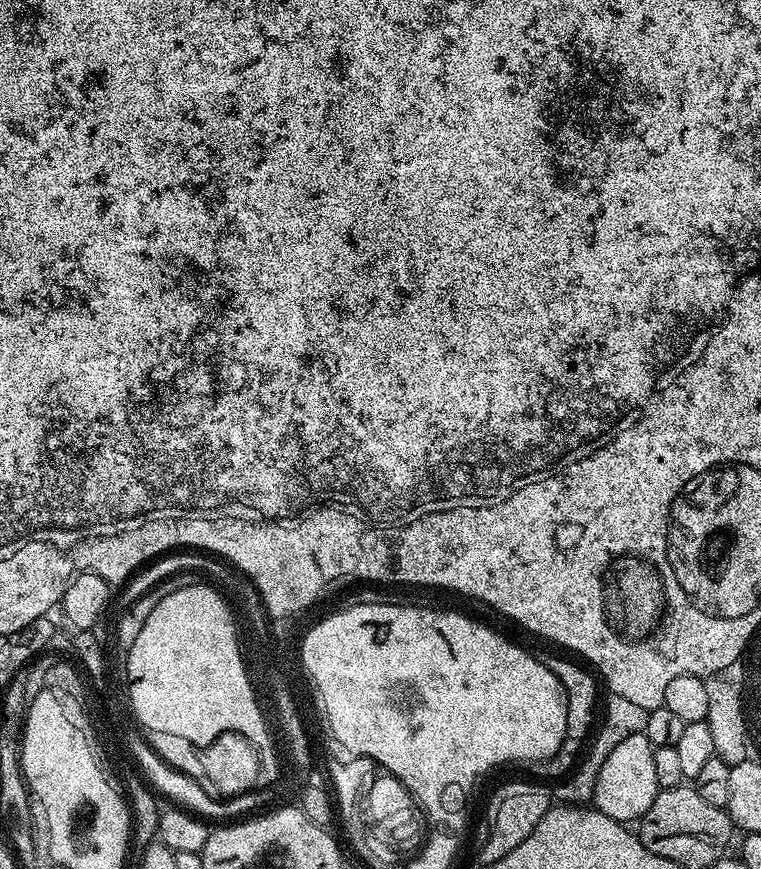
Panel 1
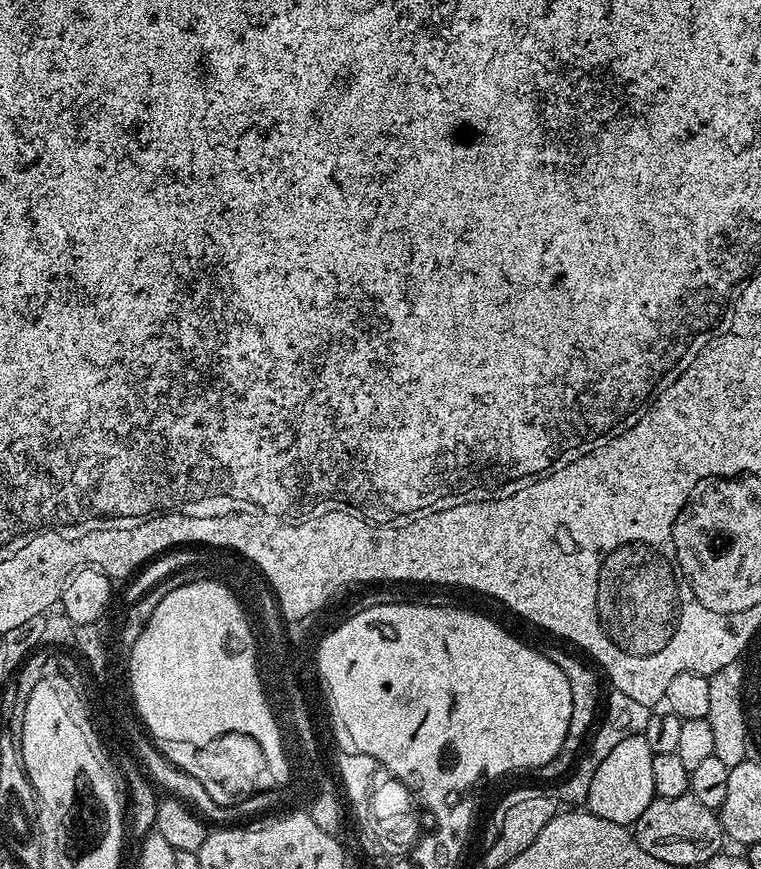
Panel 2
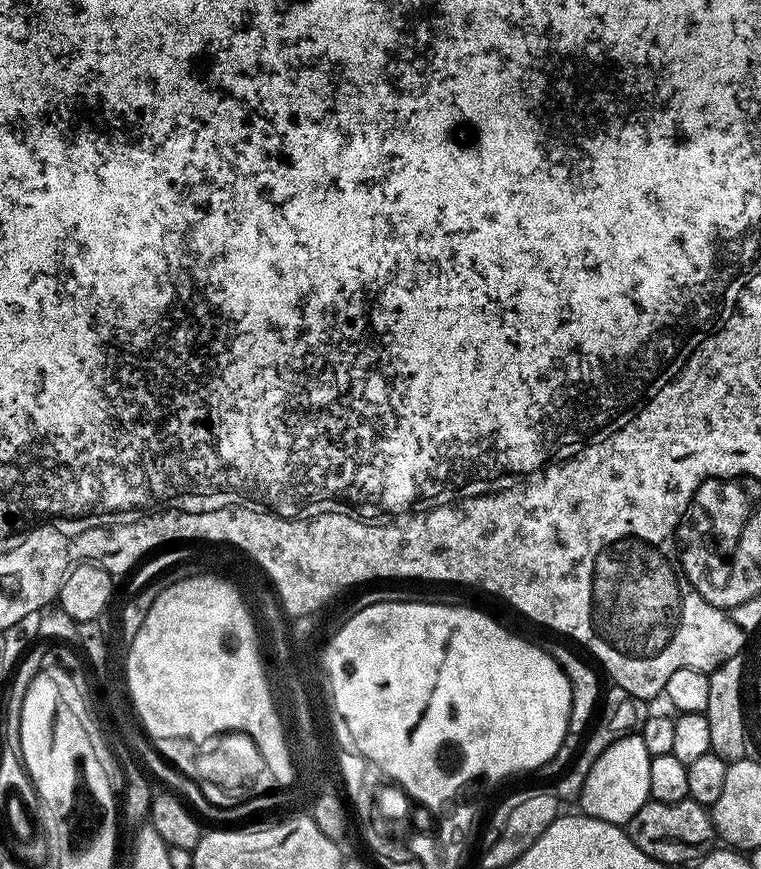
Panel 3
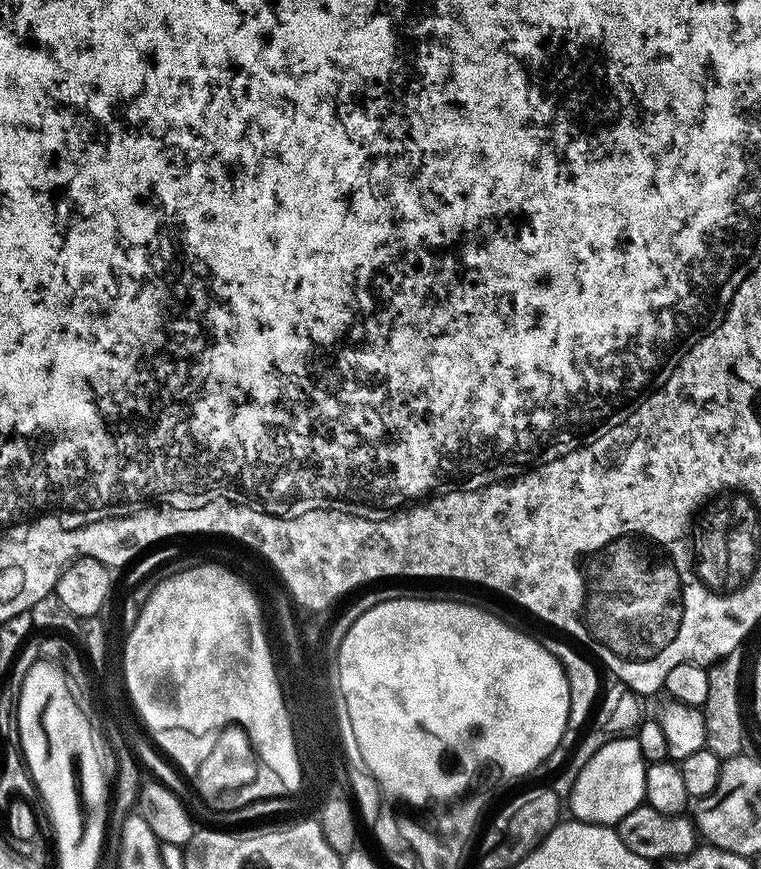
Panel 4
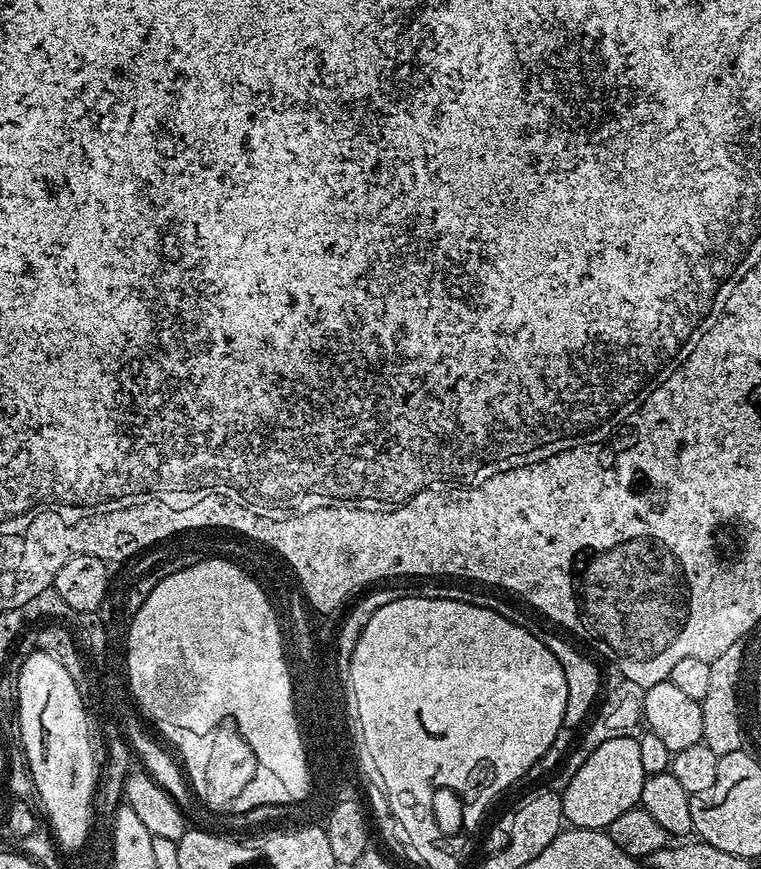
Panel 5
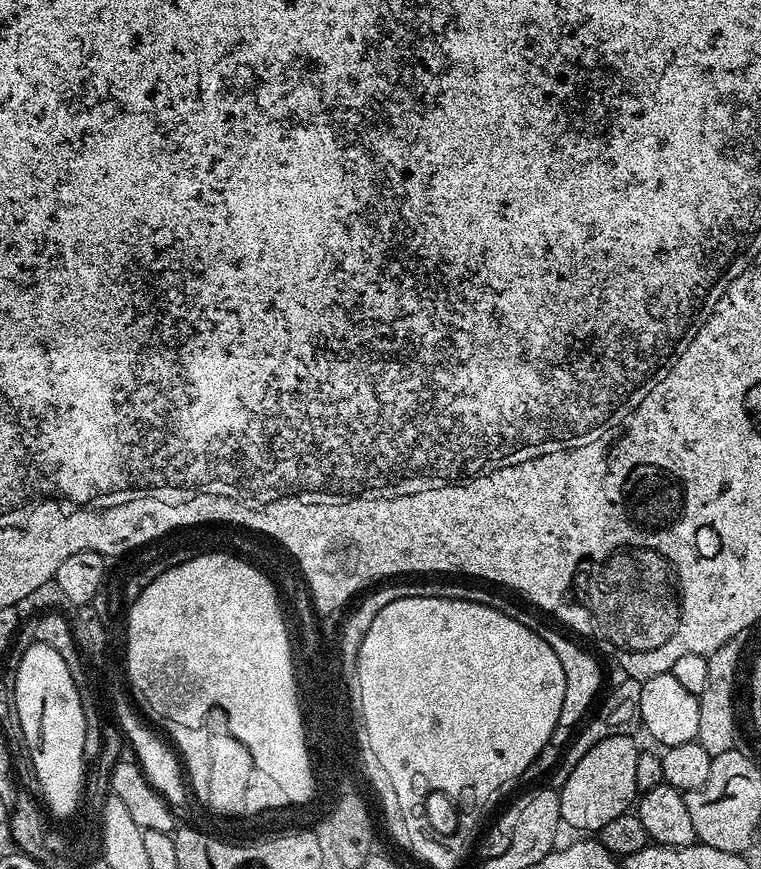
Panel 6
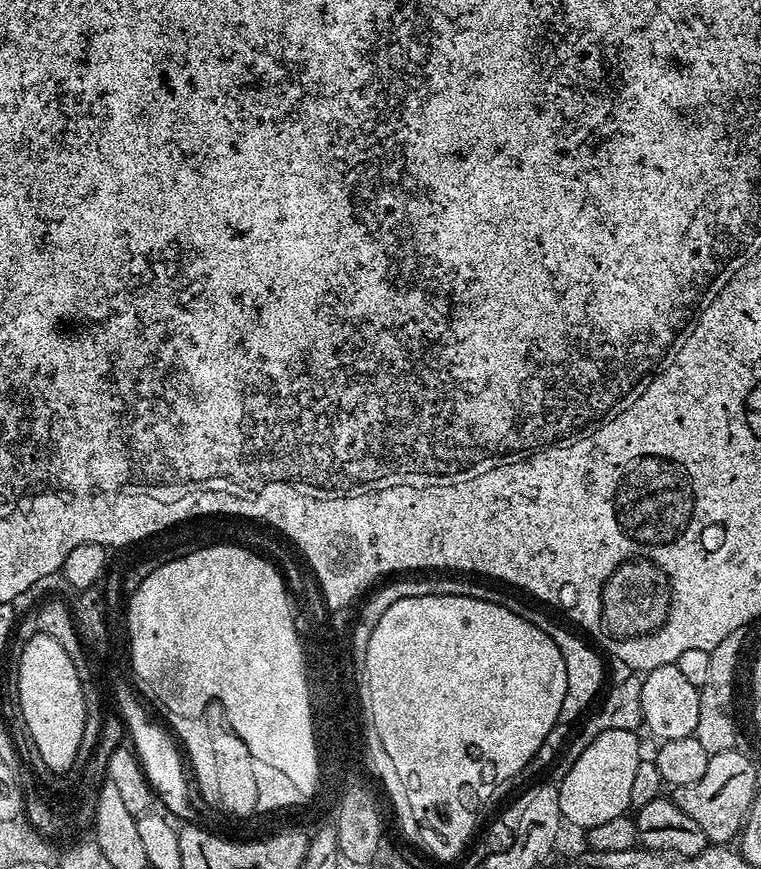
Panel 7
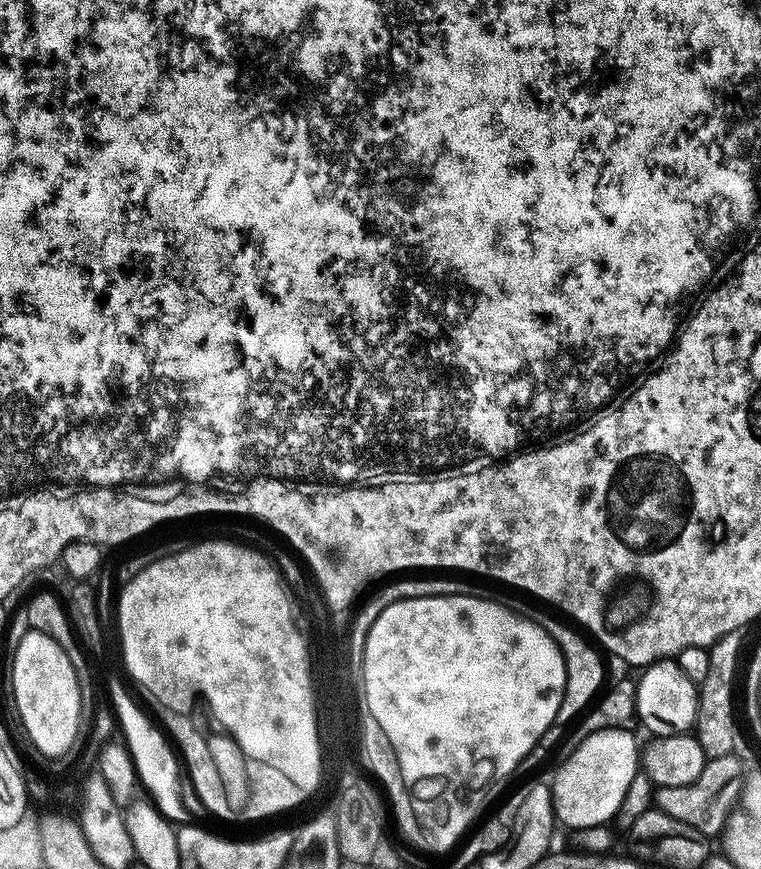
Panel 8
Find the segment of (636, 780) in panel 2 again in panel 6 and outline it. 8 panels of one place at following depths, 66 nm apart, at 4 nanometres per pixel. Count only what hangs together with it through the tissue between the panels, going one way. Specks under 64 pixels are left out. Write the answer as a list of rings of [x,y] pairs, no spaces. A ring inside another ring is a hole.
[[[611,736],[602,742],[598,742],[588,752],[583,752],[570,767],[570,778],[560,787],[560,818],[565,825],[577,828],[580,834],[599,833],[606,822],[621,816],[629,811],[637,799],[638,791],[635,786],[635,760],[638,746],[632,736]]]

